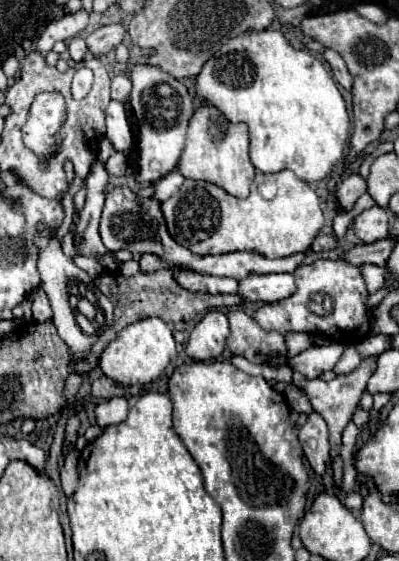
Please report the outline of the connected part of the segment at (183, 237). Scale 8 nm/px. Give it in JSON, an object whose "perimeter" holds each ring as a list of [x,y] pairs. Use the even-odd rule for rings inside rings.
{"perimeter":[[[279,171],[277,197],[265,201],[253,185],[247,199],[237,199],[207,181],[185,179],[181,189],[161,203],[171,237],[197,255],[221,255],[255,249],[267,257],[285,257],[311,247],[317,233],[325,227],[317,193],[291,171]]]}

